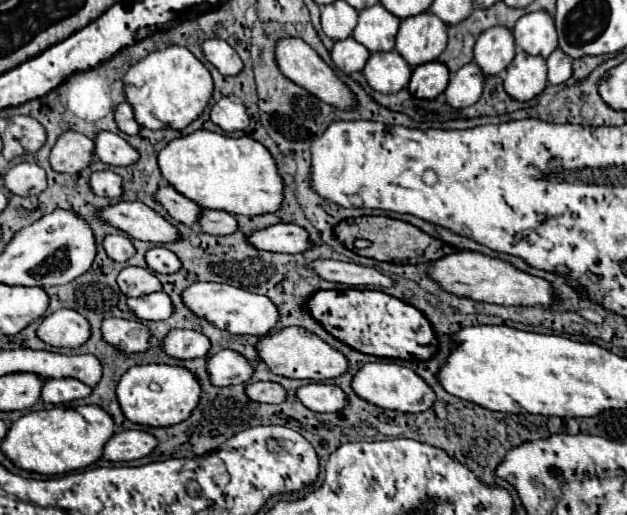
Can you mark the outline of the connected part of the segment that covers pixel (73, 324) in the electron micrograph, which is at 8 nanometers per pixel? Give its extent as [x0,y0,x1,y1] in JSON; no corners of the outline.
[36,309,90,349]

